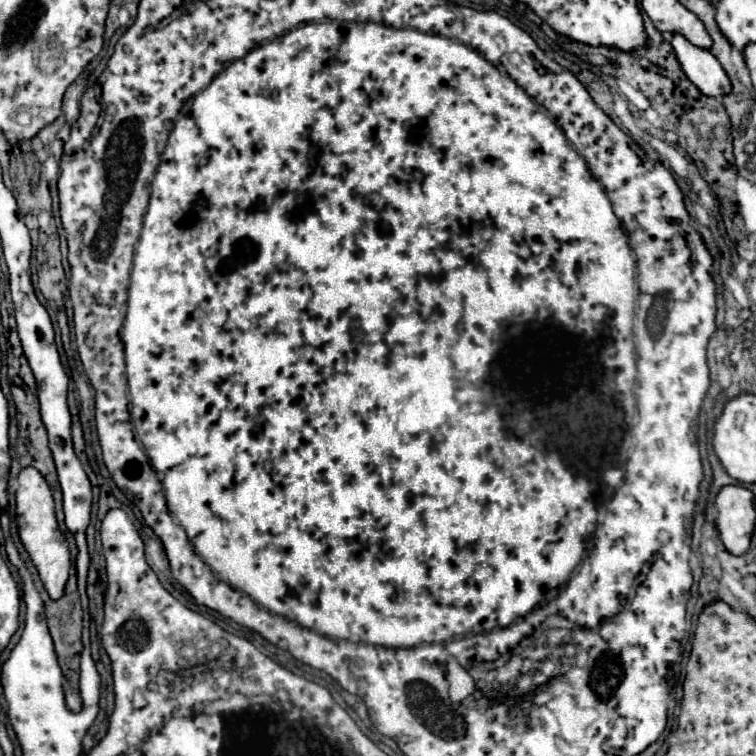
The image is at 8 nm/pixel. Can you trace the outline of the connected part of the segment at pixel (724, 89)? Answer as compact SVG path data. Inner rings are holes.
M679 34L671 36L671 46L675 48L675 56L687 74L687 78L707 96L723 96L731 92L731 82L721 68L719 60L705 48L693 46Z

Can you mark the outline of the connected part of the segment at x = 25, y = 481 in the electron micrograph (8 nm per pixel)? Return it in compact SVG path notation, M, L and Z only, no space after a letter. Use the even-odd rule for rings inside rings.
M31 466L23 468L19 472L17 480L19 480L19 488L15 492L15 504L17 504L19 538L25 546L25 550L29 552L45 590L49 592L49 596L53 600L57 600L63 596L63 588L65 588L65 582L69 578L71 558L69 558L67 542L65 542L63 534L59 532L57 520L55 520L55 506L53 506L51 490L49 490L47 482L43 480L41 472L35 472L35 468L31 468Z

